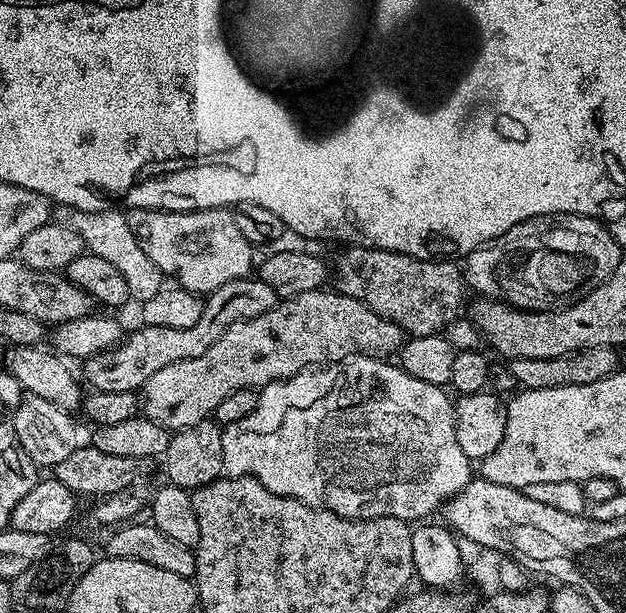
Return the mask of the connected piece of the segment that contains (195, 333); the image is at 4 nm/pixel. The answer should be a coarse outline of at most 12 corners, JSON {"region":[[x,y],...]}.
{"region":[[258,276],[206,295],[189,328],[140,325],[82,363],[101,392],[138,391],[201,356],[233,324],[269,312]]}

